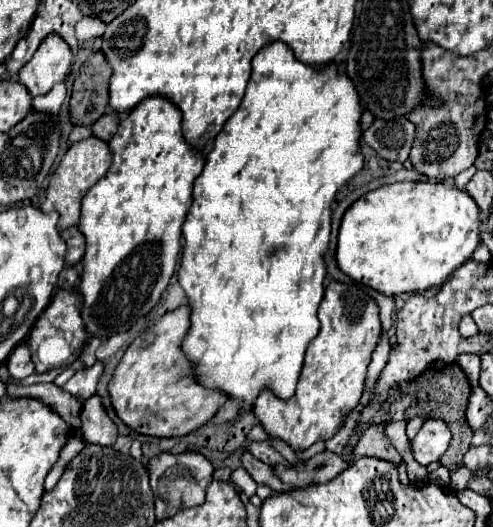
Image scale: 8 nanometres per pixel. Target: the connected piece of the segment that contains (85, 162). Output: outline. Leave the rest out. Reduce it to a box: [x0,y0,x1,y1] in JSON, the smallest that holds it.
[40,137,110,229]

